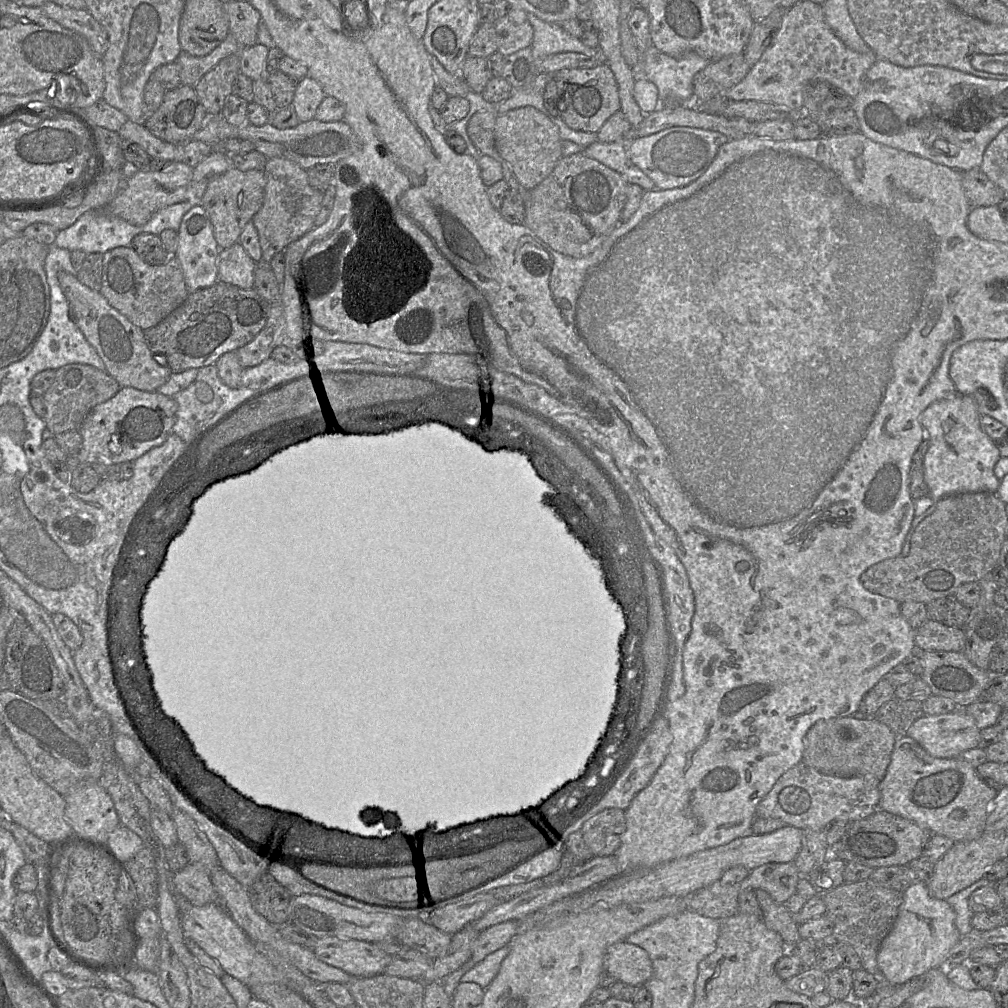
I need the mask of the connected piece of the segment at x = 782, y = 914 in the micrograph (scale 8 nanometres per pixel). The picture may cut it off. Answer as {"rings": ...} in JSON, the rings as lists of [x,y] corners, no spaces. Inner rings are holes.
{"rings":[[[762,889],[755,890],[755,896],[767,928],[777,932],[788,948],[794,946],[800,939],[799,924],[794,915]]]}

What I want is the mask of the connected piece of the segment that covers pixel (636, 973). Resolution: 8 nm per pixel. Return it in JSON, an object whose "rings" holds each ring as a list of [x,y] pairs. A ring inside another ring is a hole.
{"rings":[[[625,941],[608,948],[604,958],[604,971],[618,981],[634,987],[643,986],[653,974],[648,953]]]}

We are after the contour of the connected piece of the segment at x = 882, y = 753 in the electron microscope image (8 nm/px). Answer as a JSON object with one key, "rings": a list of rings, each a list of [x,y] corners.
{"rings":[[[846,716],[821,719],[806,734],[802,762],[824,774],[842,777],[864,775],[882,780],[897,737],[887,725],[875,717],[857,719]]]}

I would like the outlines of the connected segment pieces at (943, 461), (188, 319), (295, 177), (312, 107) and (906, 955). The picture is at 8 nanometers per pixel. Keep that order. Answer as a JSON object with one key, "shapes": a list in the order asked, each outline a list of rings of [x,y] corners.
{"shapes":[[[[962,394],[934,402],[921,413],[920,424],[928,441],[924,480],[935,501],[960,493],[996,494],[1000,480],[994,474],[994,467],[1001,456],[995,442],[981,429],[980,416],[975,399]]],[[[218,281],[211,287],[190,292],[185,301],[157,325],[144,331],[150,351],[162,354],[172,372],[215,364],[224,353],[252,341],[264,328],[271,304],[252,289]]],[[[269,158],[264,173],[265,196],[260,210],[252,218],[252,223],[258,231],[262,261],[270,263],[275,254],[282,252],[290,243],[314,227],[321,210],[323,193],[309,184],[307,170],[291,160]]],[[[307,75],[298,81],[292,106],[301,122],[307,122],[315,117],[325,96],[320,83],[311,76]]],[[[914,881],[903,892],[895,922],[878,950],[881,979],[887,984],[900,986],[922,977],[933,968],[946,965],[950,950],[961,938],[955,919],[955,911],[947,900],[933,898],[926,883]]]]}

